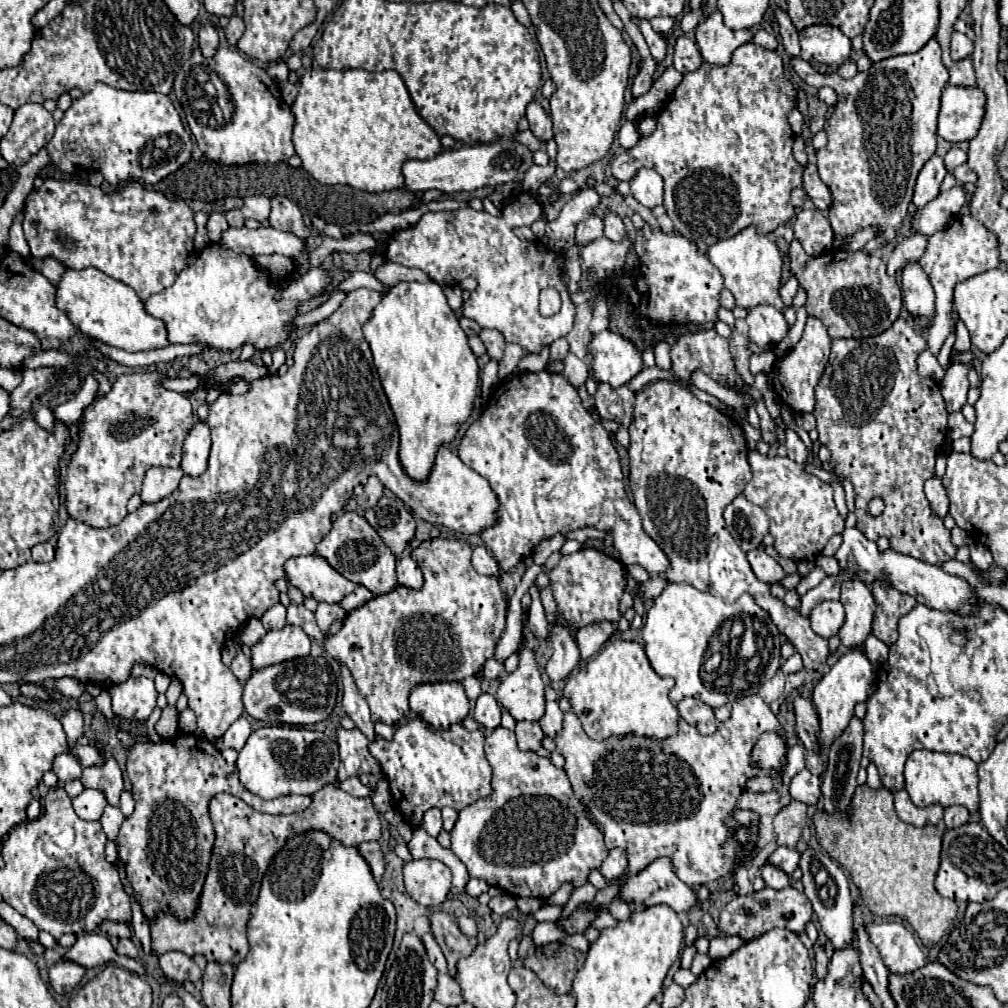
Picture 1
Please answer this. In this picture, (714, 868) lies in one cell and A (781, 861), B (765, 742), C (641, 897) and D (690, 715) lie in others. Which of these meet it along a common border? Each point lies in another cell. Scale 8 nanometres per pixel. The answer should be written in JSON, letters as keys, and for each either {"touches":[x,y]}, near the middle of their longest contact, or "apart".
{"A":"apart","B":{"touches":[754,748]},"C":{"touches":[671,868]},"D":{"touches":[697,729]}}

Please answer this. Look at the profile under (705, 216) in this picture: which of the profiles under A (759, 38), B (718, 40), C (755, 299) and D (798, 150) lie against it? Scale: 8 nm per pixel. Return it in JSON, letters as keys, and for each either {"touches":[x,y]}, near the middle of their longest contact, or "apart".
{"A":{"touches":[762,46]},"B":{"touches":[730,58]},"C":{"touches":[739,232]},"D":{"touches":[793,154]}}

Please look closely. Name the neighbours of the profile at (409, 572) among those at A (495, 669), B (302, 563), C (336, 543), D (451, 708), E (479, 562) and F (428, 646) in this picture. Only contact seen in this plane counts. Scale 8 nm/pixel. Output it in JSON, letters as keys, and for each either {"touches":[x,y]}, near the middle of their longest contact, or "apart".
{"A":"apart","B":"apart","C":{"touches":[395,571]},"D":"apart","E":"apart","F":{"touches":[421,574]}}

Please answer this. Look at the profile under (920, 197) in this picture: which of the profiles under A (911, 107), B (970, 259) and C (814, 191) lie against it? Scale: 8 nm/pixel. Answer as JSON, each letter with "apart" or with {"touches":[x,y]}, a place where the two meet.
{"A":{"touches":[917,176]},"B":"apart","C":"apart"}

